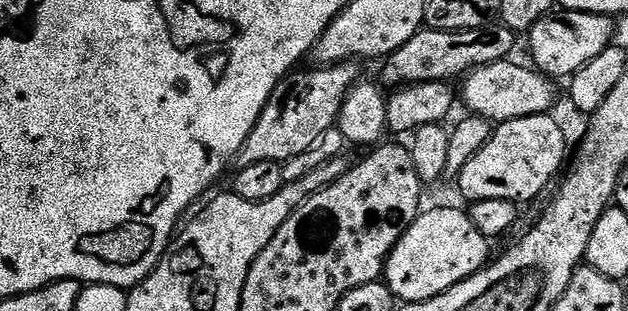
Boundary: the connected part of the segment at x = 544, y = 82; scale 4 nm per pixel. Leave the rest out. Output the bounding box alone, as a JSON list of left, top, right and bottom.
[461,60,555,124]

